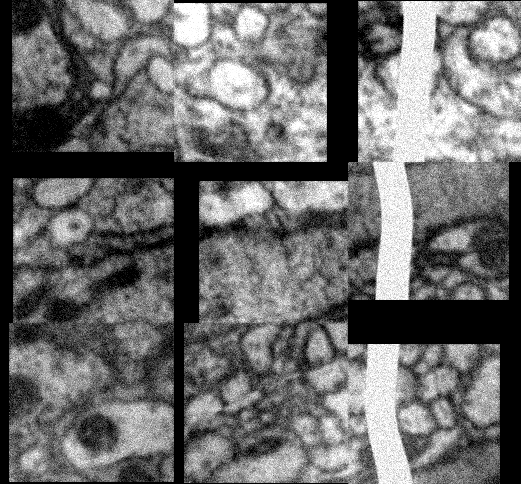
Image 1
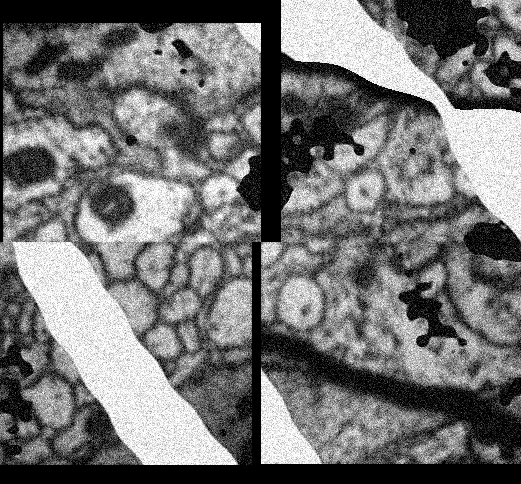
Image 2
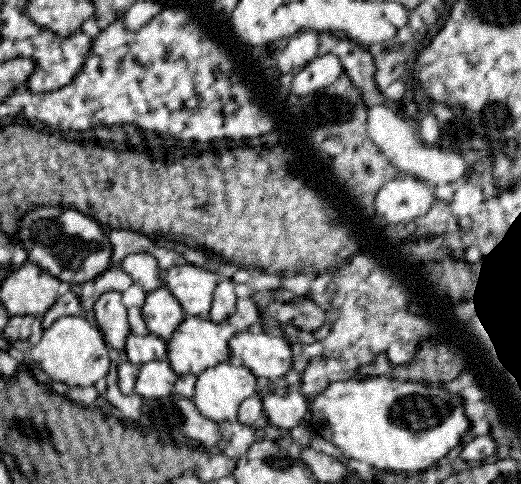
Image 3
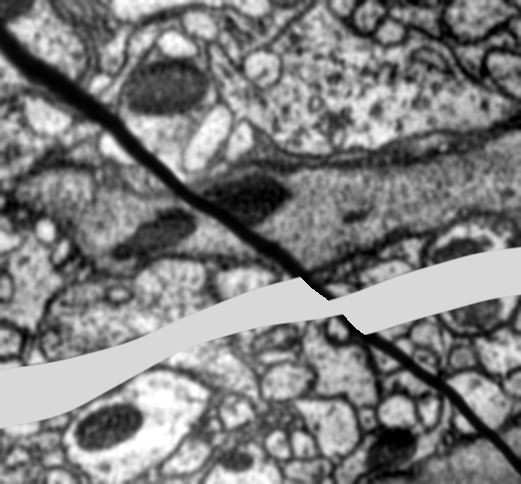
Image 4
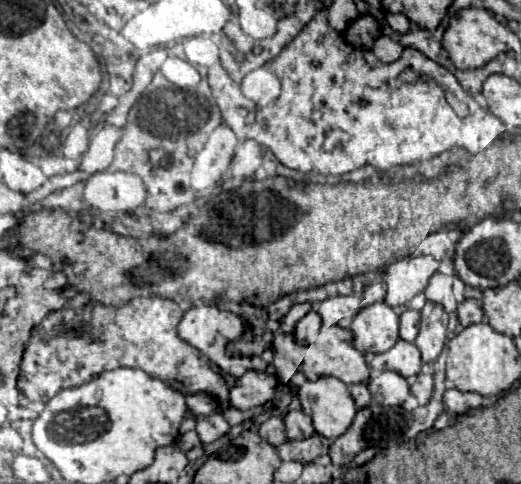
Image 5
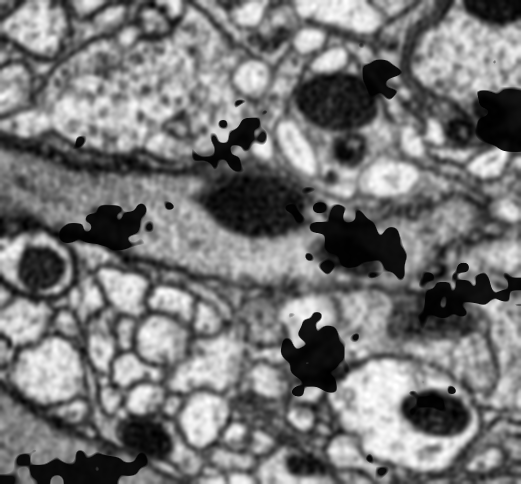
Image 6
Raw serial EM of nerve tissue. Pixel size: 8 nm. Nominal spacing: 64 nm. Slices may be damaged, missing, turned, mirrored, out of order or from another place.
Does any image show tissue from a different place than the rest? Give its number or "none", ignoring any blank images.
none

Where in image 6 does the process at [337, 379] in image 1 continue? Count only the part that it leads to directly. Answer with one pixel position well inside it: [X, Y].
[267, 382]

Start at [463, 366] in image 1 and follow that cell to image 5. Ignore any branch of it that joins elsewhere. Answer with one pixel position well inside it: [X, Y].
[433, 334]

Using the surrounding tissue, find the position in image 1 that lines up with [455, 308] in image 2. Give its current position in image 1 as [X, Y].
[455, 85]

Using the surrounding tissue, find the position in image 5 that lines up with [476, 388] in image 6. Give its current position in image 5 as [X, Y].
[34, 399]

